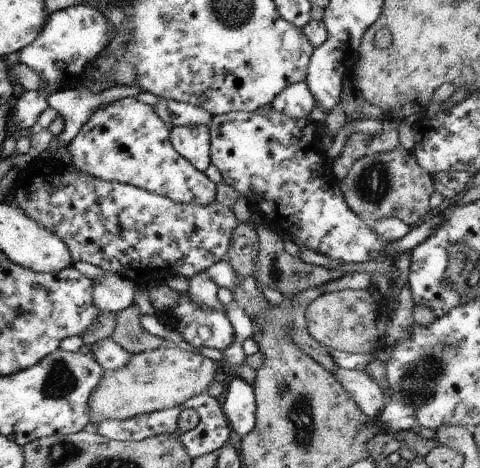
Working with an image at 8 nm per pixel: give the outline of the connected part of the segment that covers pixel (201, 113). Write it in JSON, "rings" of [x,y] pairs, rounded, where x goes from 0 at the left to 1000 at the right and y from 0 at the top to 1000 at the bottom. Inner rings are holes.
{"rings":[[[329,209],[319,224],[323,239],[340,254],[342,265],[360,276],[367,269],[438,269],[442,241],[415,226],[367,218],[365,214],[342,214]]]}

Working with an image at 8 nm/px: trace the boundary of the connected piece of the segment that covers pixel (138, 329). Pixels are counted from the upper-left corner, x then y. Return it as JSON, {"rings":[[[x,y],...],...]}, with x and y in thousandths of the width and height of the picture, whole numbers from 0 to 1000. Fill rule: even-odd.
{"rings":[[[275,650],[267,658],[242,665],[244,688],[231,724],[250,735],[271,756],[285,756],[308,746],[325,748],[346,739],[367,739],[358,726],[319,718],[292,690],[292,656]]]}

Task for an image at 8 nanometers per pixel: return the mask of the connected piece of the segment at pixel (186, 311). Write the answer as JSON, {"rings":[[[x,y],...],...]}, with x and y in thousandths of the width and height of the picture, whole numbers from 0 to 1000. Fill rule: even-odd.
{"rings":[[[385,624],[358,662],[354,684],[371,684],[367,705],[404,744],[471,748],[488,726],[488,701],[463,662],[408,654]]]}

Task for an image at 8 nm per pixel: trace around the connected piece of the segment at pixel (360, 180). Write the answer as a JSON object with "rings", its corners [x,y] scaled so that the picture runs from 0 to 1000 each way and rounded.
{"rings":[[[838,312],[817,325],[769,325],[754,333],[733,350],[721,378],[710,385],[710,397],[725,440],[769,485],[796,466],[829,466],[854,485],[867,483],[867,470],[896,457],[896,415],[906,410],[902,374],[875,359],[860,321]]]}

